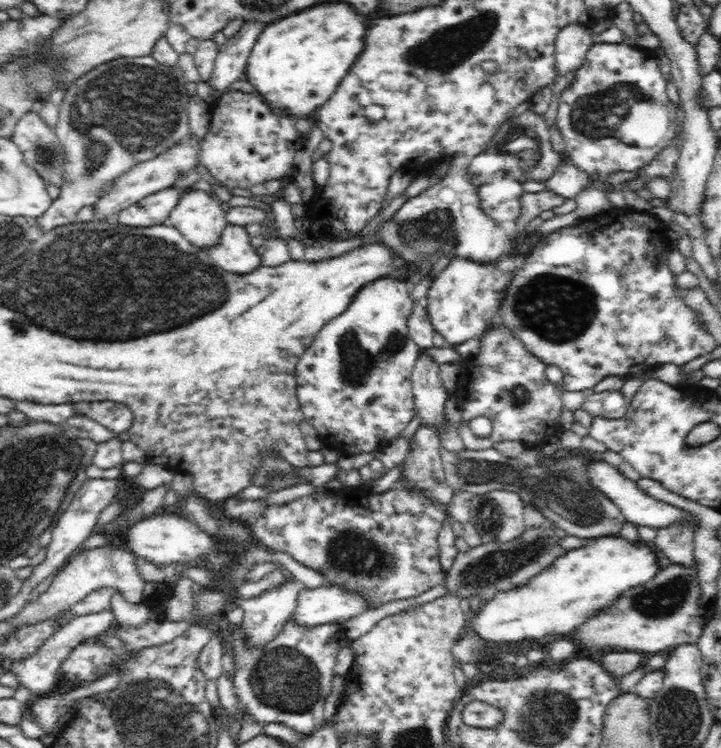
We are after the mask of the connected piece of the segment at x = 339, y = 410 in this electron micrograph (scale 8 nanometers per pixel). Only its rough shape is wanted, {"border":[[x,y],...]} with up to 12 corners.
{"border":[[406,279],[368,282],[295,366],[324,446],[380,452],[417,413]]}

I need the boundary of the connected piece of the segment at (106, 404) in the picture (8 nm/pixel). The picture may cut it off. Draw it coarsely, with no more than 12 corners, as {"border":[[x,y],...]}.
{"border":[[114,401],[79,402],[76,416],[88,416],[117,435],[127,432],[132,411]]}

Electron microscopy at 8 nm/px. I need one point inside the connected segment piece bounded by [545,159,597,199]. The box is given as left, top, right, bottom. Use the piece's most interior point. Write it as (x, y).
(567, 181)

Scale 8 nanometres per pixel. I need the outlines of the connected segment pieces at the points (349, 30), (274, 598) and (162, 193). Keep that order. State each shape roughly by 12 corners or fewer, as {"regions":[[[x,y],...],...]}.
{"regions":[[[324,2],[262,29],[244,79],[312,117],[364,50],[370,19]],[[292,580],[254,598],[232,594],[244,610],[249,646],[264,648],[296,608]],[[158,190],[116,214],[124,226],[162,225],[184,194]]]}

